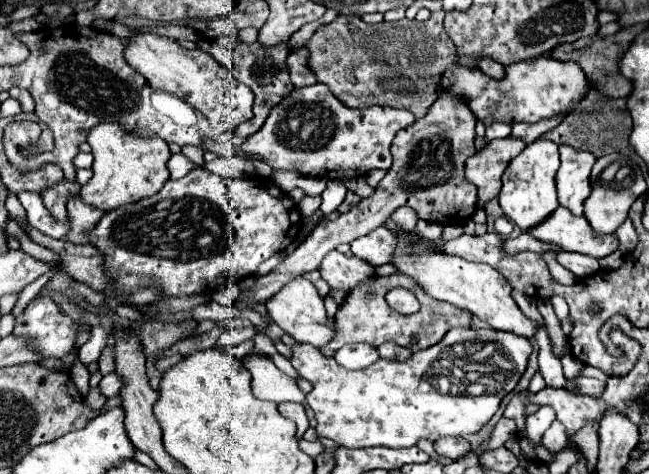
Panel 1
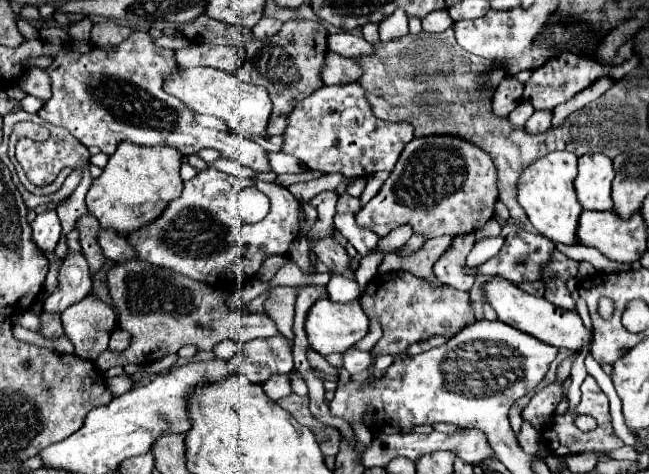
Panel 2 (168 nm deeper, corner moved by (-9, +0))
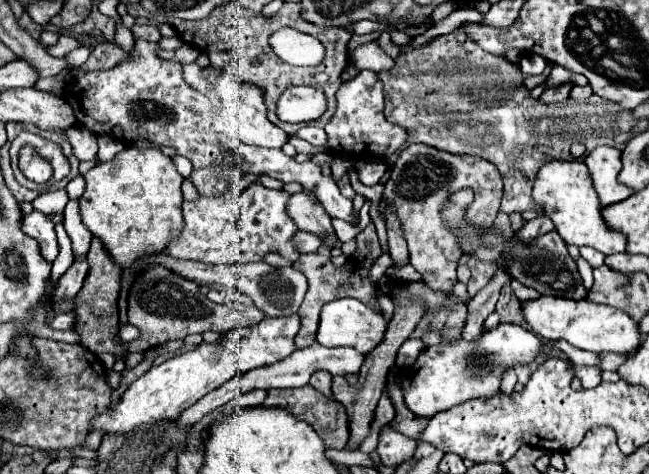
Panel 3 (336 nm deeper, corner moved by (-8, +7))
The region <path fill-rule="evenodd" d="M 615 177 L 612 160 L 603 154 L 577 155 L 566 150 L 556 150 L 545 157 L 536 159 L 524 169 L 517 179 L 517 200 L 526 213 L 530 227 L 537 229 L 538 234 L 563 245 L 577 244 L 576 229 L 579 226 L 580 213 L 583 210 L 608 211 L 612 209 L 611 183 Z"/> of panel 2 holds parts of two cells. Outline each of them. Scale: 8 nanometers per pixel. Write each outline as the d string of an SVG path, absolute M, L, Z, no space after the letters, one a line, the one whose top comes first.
M556 150L548 153L545 157L536 159L524 169L517 179L517 200L526 213L526 221L530 227L537 229L538 234L552 240L553 243L563 245L577 244L576 229L579 226L580 213L583 207L576 198L574 181L577 175L578 156L566 150Z
M593 153L578 158L574 187L583 210L612 209L611 183L614 177L613 163L607 155Z

